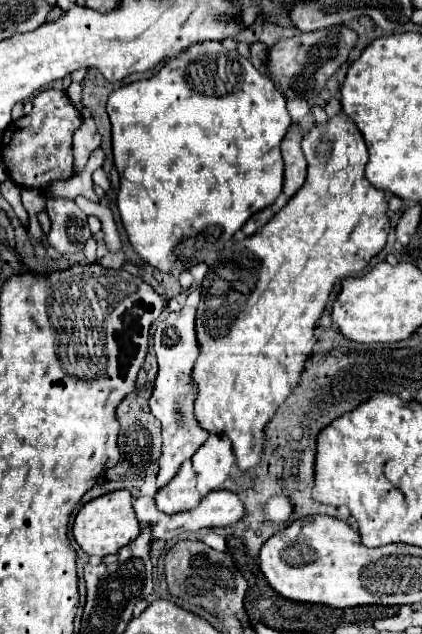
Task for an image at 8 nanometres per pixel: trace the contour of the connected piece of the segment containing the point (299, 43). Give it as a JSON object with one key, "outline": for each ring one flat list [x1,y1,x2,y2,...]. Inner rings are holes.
{"outline":[[345,25,327,27,313,33,301,33,295,37,281,39,269,49,269,69,271,69,273,81,277,83,281,93,285,93,287,99,311,101,323,91,331,75,347,61,347,55,355,47,357,39,359,35]]}

